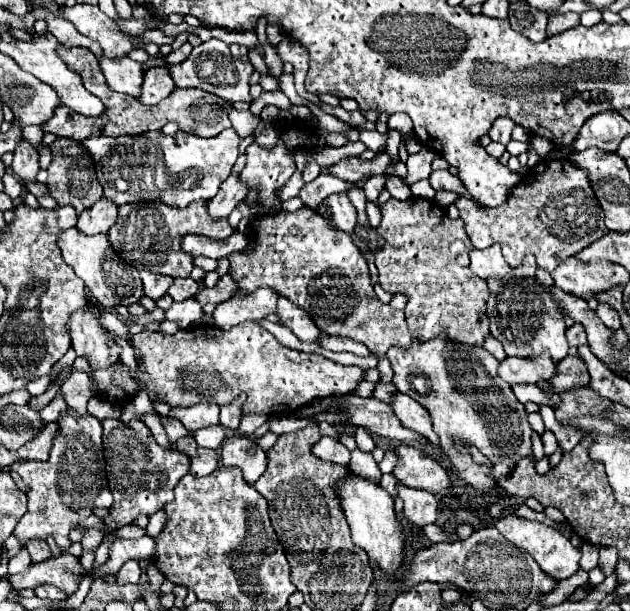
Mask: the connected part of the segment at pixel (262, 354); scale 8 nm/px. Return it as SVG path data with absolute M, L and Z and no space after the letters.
M241 323L241 325L237 325L237 327L233 327L231 331L221 331L221 329L217 329L217 327L213 327L213 325L199 325L199 327L195 327L195 329L181 329L181 331L177 331L175 335L163 335L161 331L141 331L141 333L137 333L137 335L133 335L133 343L141 349L141 355L143 355L143 363L145 363L145 367L147 367L147 371L145 373L141 373L139 371L139 377L137 377L137 381L139 381L139 385L143 385L145 389L147 389L147 393L149 393L149 397L151 399L159 399L159 401L163 401L163 403L167 403L167 405L171 405L171 407L191 407L191 405L197 405L197 403L207 403L207 401L211 401L211 403L217 403L217 405L227 405L227 403L231 403L239 393L245 393L247 395L247 401L245 401L245 405L243 405L243 413L261 413L261 415L283 415L283 413L293 413L293 411L297 411L299 407L303 407L303 405L307 405L307 403L311 403L313 399L323 399L323 397L329 397L329 395L335 395L335 393L341 393L341 395L345 395L345 393L355 393L355 389L357 389L357 385L363 381L363 375L365 375L365 369L361 369L361 367L343 367L343 365L339 365L339 363L335 363L335 361L331 361L331 359L327 359L327 357L323 357L323 355L317 355L317 353L301 353L301 351L295 351L295 349L289 349L289 347L285 347L285 345L281 345L269 331L265 331L259 323Z

